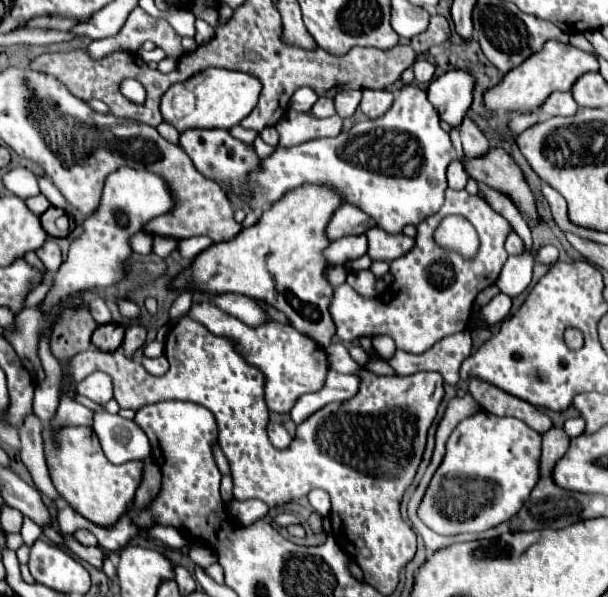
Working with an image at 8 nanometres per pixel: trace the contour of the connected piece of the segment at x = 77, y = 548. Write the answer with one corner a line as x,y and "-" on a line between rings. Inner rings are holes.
65,535
65,541
67,541
67,547
83,561
87,561
89,565
93,565
95,569
101,569
103,567
103,559
105,559
105,553
101,547
85,547
81,543
77,543
77,539
73,535

